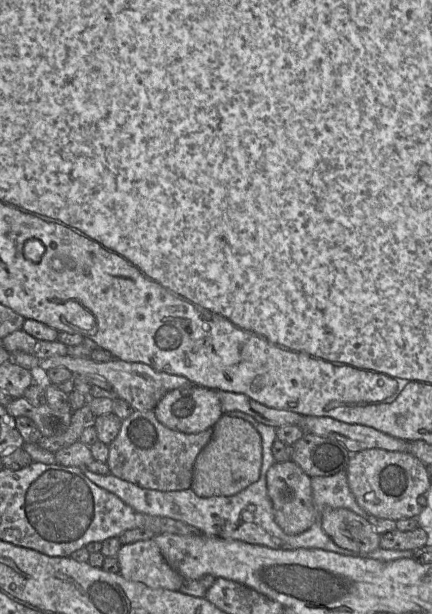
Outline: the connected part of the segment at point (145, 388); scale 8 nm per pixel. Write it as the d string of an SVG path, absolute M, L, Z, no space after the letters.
M69 354L63 356L52 356L40 360L39 367L47 371L53 367L65 367L73 375L99 375L106 379L112 386L116 395L125 400L134 410L150 411L155 408L159 400L169 391L192 384L190 381L179 375L168 374L156 371L147 364L140 362L126 362L112 358L107 362L96 362L89 358L74 357Z

